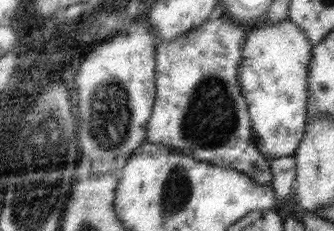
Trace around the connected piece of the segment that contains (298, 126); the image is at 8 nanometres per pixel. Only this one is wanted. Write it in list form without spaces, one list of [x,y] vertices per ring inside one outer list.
[[[290,17],[280,23],[266,23],[262,28],[256,24],[255,27],[248,29],[238,76],[251,131],[258,140],[258,150],[267,160],[293,156],[307,129],[307,66],[313,45]]]

